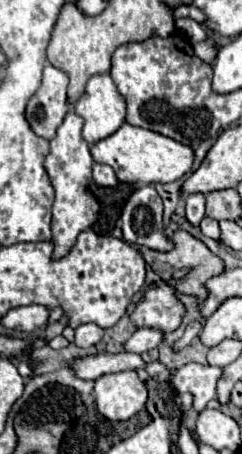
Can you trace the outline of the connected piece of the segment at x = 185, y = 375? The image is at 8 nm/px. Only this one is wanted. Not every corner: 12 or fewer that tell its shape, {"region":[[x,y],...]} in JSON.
{"region":[[190,363],[172,369],[174,391],[194,395],[202,411],[216,397],[220,367]]}

